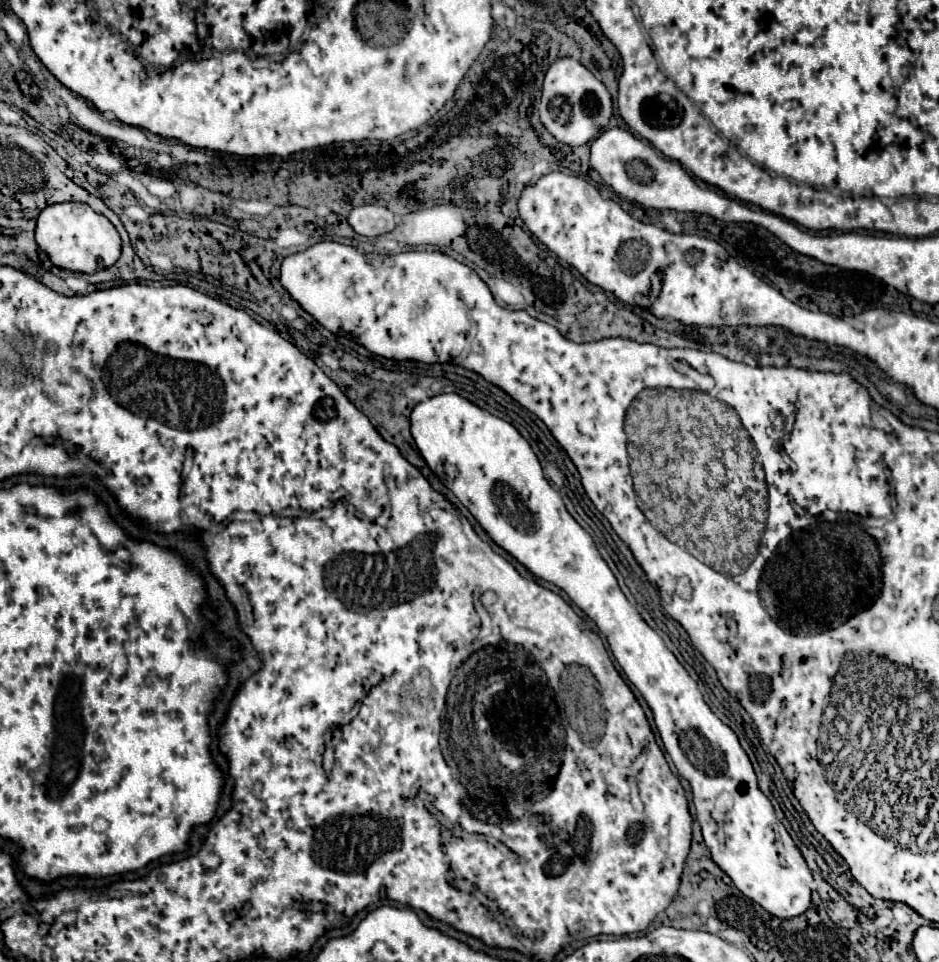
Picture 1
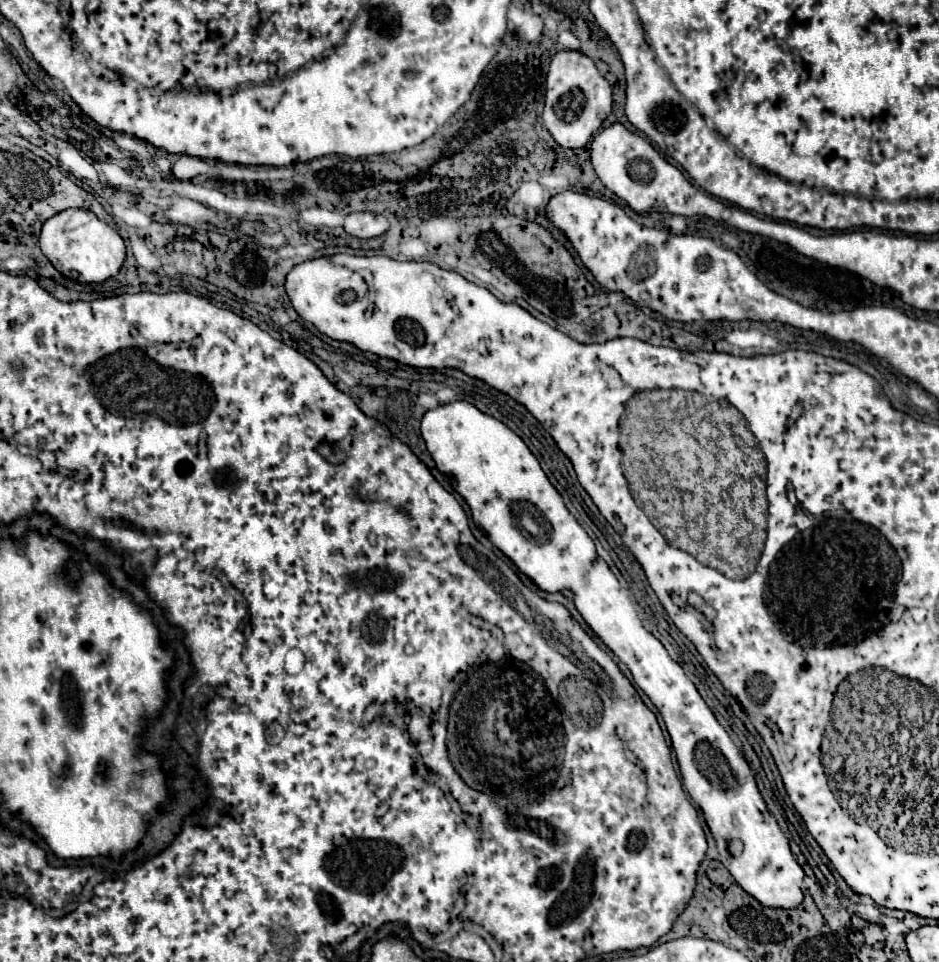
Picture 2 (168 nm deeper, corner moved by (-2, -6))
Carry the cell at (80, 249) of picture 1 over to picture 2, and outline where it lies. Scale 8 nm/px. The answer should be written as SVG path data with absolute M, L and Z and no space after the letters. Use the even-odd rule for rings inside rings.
M63 210L45 222L39 236L41 252L65 276L77 282L105 282L125 262L125 242L107 222L89 210Z

